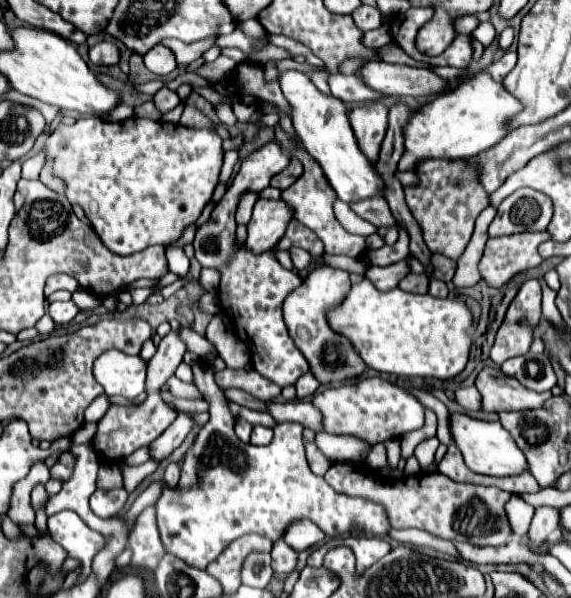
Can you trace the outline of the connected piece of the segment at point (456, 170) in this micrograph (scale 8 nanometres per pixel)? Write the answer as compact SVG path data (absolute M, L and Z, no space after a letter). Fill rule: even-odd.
M425 160L417 166L419 186L405 188L407 206L421 226L423 240L431 252L457 260L473 234L475 218L489 206L489 194L479 186L477 172L459 160Z

